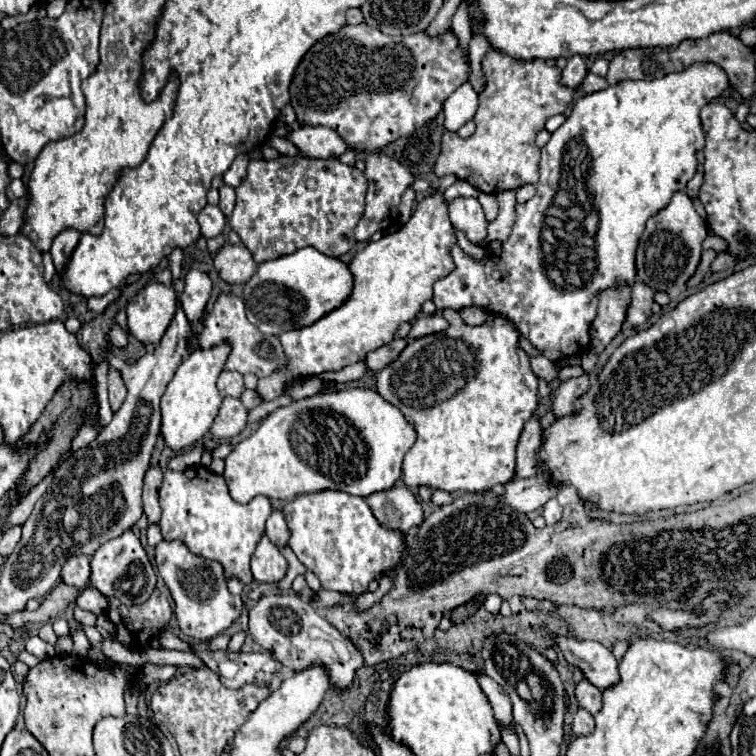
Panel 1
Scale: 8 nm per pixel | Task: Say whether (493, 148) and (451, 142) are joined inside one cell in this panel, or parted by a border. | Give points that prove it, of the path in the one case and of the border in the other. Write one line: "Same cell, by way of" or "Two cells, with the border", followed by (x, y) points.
Same cell, by way of (477, 142)

